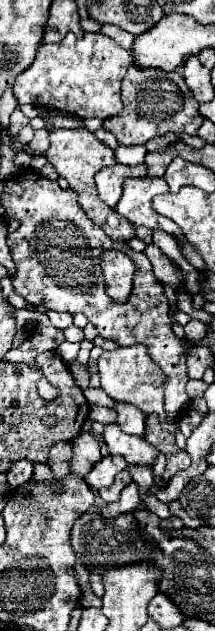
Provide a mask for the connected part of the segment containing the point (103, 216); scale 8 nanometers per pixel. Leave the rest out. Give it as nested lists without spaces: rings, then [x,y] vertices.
[[[57,128],[49,134],[51,146],[47,148],[47,152],[43,152],[43,156],[55,166],[57,174],[61,178],[65,178],[69,182],[69,186],[79,194],[79,204],[85,210],[85,214],[93,220],[93,224],[97,224],[99,228],[105,230],[105,234],[111,240],[119,240],[119,242],[129,242],[131,238],[135,238],[135,226],[131,226],[129,220],[125,220],[123,216],[115,214],[113,208],[109,208],[107,204],[103,204],[97,196],[97,188],[93,182],[93,176],[105,168],[105,166],[113,166],[115,164],[115,156],[113,150],[107,148],[105,144],[101,144],[93,132],[85,130],[85,128],[75,128],[75,130],[63,130]]]

